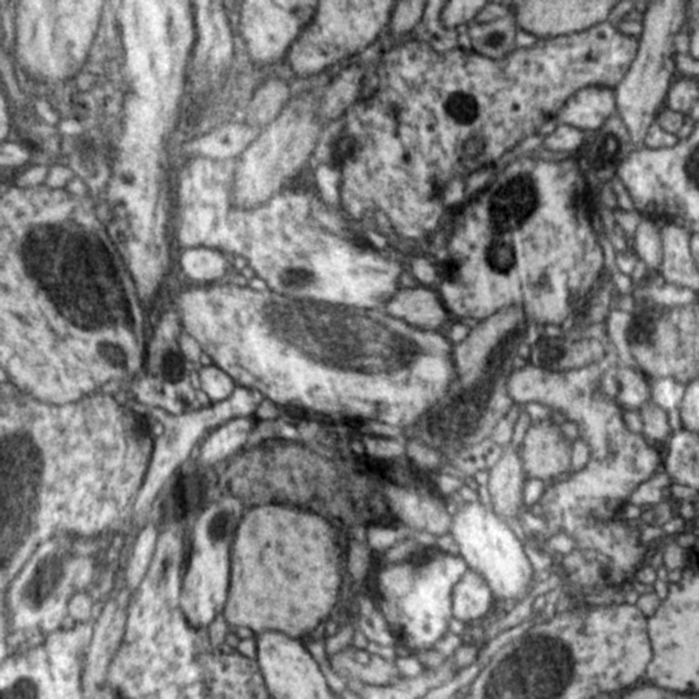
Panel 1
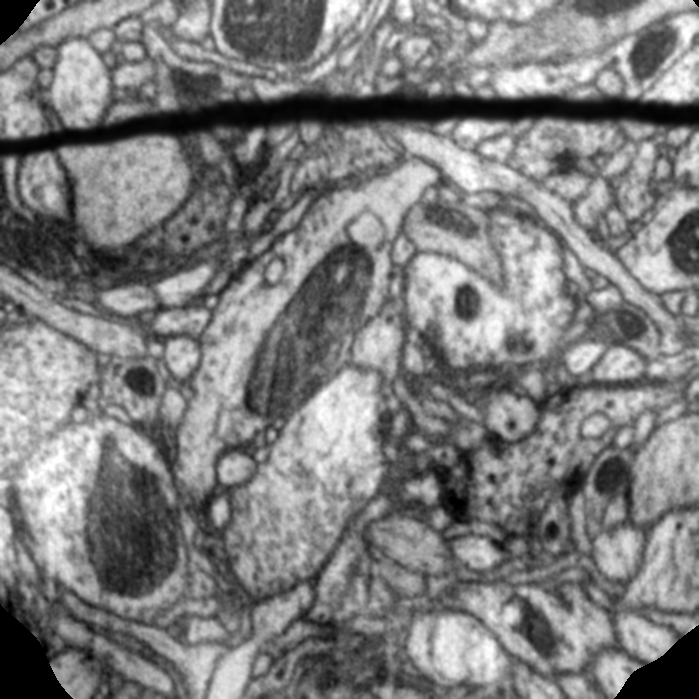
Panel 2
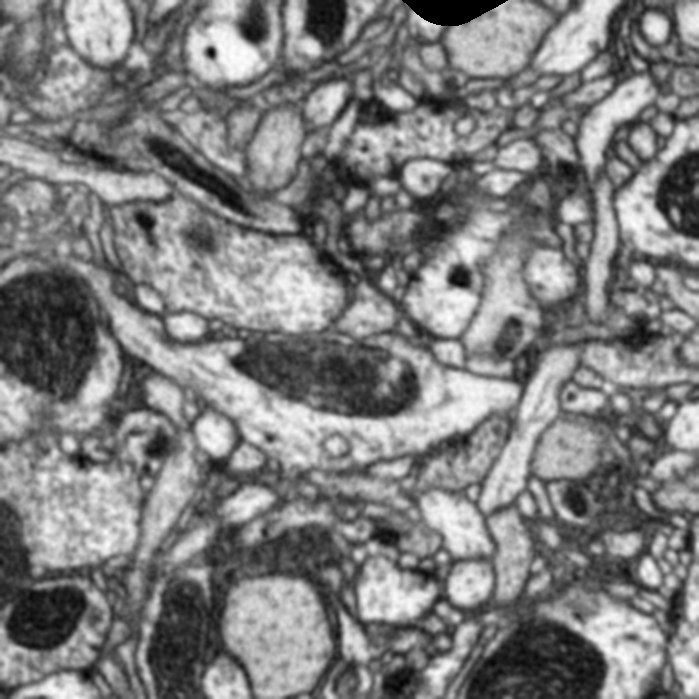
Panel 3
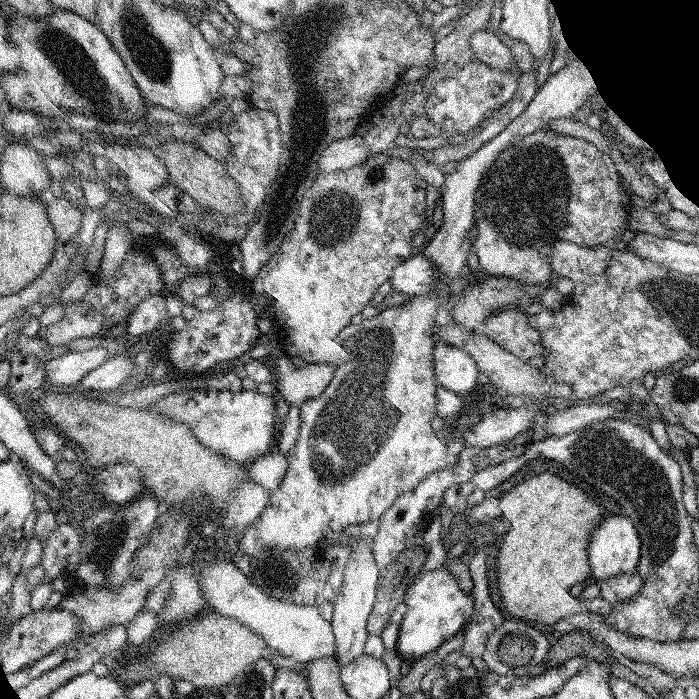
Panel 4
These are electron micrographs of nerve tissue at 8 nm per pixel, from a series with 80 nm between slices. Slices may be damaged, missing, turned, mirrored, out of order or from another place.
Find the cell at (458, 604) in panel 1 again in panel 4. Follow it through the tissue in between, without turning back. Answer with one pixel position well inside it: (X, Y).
(364, 677)

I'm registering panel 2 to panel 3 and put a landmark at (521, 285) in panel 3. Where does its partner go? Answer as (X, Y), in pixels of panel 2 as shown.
(503, 261)

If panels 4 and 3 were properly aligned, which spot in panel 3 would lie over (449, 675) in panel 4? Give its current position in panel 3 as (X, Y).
(402, 650)

